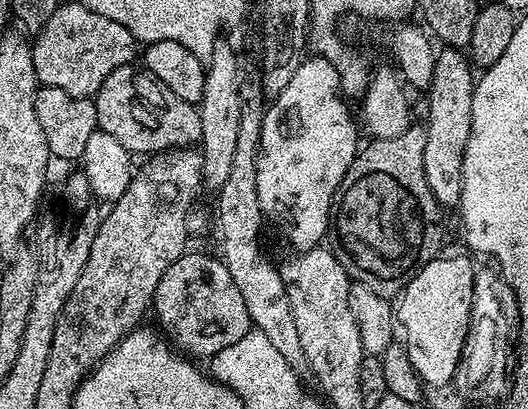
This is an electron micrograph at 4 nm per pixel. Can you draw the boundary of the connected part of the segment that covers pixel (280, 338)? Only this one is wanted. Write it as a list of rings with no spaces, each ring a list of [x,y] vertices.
[[[245,83],[240,90],[242,102],[242,118],[238,118],[238,143],[234,149],[234,158],[230,162],[230,178],[218,189],[220,196],[216,200],[216,232],[220,235],[219,259],[223,260],[226,270],[230,270],[230,278],[238,286],[242,299],[246,301],[246,310],[250,310],[253,329],[262,334],[271,342],[277,350],[286,358],[290,370],[294,370],[297,376],[304,378],[309,375],[306,354],[302,350],[302,342],[298,338],[298,325],[294,322],[294,310],[290,310],[290,298],[286,294],[286,284],[280,277],[280,268],[268,261],[266,253],[260,249],[260,224],[265,223],[264,213],[260,211],[258,202],[258,150],[262,142],[262,122],[264,121],[264,109],[266,97],[259,83]]]

